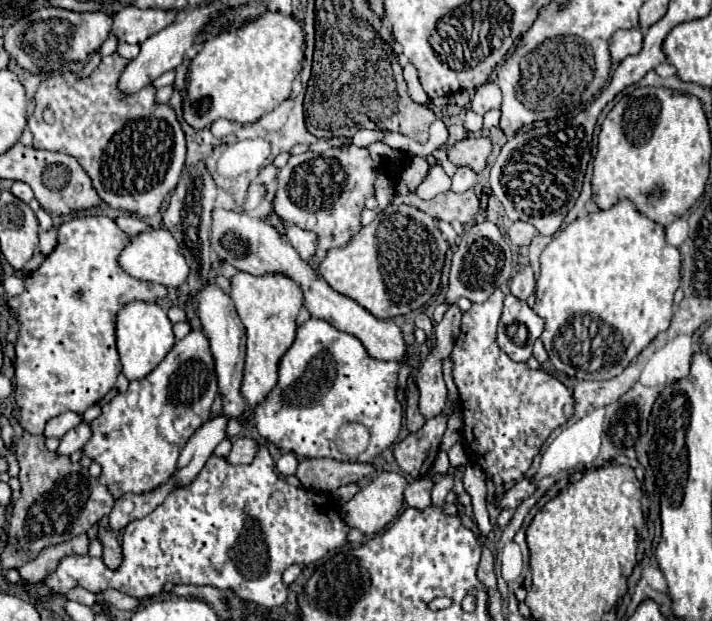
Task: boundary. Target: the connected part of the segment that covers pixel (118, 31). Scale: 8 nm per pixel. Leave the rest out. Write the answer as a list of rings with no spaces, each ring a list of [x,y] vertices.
[[[134,5],[124,7],[124,11],[114,15],[114,25],[112,25],[112,35],[118,39],[118,43],[124,39],[126,43],[142,43],[150,35],[162,31],[168,27],[176,11],[160,11],[160,9],[138,9]]]

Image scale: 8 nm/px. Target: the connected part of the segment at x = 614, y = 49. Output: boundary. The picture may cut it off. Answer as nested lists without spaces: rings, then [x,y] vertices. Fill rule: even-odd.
[[[620,29],[610,39],[610,53],[612,61],[620,63],[628,55],[636,55],[642,47],[642,33],[640,29]]]

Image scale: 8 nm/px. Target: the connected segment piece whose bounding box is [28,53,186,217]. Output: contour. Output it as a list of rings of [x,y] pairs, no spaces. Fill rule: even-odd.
[[[114,53],[114,55],[102,57],[100,65],[92,71],[90,77],[78,77],[76,73],[68,73],[68,71],[48,77],[38,87],[36,111],[28,119],[28,127],[34,135],[36,149],[72,155],[82,165],[82,169],[90,175],[98,197],[106,205],[114,209],[124,209],[128,213],[136,213],[140,217],[154,217],[160,211],[164,199],[178,185],[178,179],[182,175],[184,161],[186,161],[186,139],[172,107],[156,103],[154,99],[156,89],[152,85],[144,87],[142,91],[130,97],[118,91],[116,79],[120,77],[124,63],[128,63],[128,59]],[[44,109],[50,109],[54,113],[54,123],[50,125],[44,123],[42,119]]]

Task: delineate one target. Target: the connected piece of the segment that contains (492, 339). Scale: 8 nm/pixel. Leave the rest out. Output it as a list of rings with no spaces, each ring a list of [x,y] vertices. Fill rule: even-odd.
[[[496,289],[484,303],[474,303],[470,311],[462,317],[462,333],[454,343],[450,353],[452,359],[452,377],[458,387],[460,405],[462,405],[462,439],[468,447],[468,457],[476,463],[486,477],[496,479],[502,483],[520,481],[524,473],[530,469],[534,455],[540,451],[542,443],[548,435],[564,425],[574,415],[574,397],[566,385],[562,385],[556,377],[548,375],[542,369],[530,369],[526,363],[512,361],[498,345],[496,345],[496,325],[500,321],[504,293]]]

